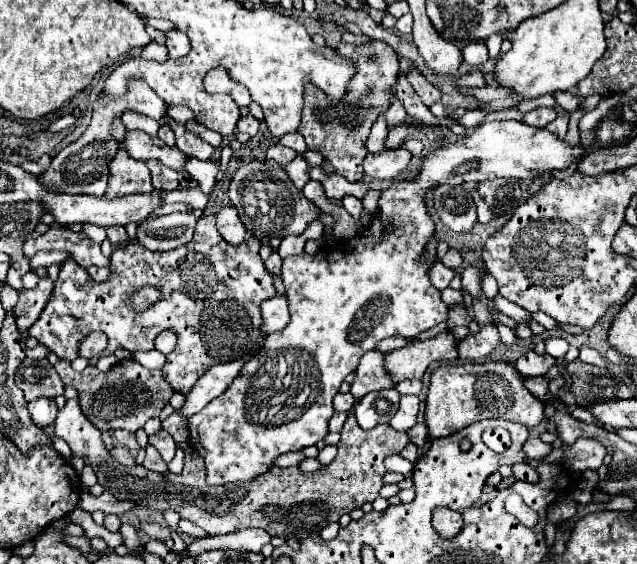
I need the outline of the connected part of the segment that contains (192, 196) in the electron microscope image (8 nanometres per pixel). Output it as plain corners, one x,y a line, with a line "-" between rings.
195,188
195,190
175,190
175,192
167,192
165,194
165,202
171,204
171,202
185,202
185,204
191,204
193,208
205,208
207,204
207,196
201,192
201,188

